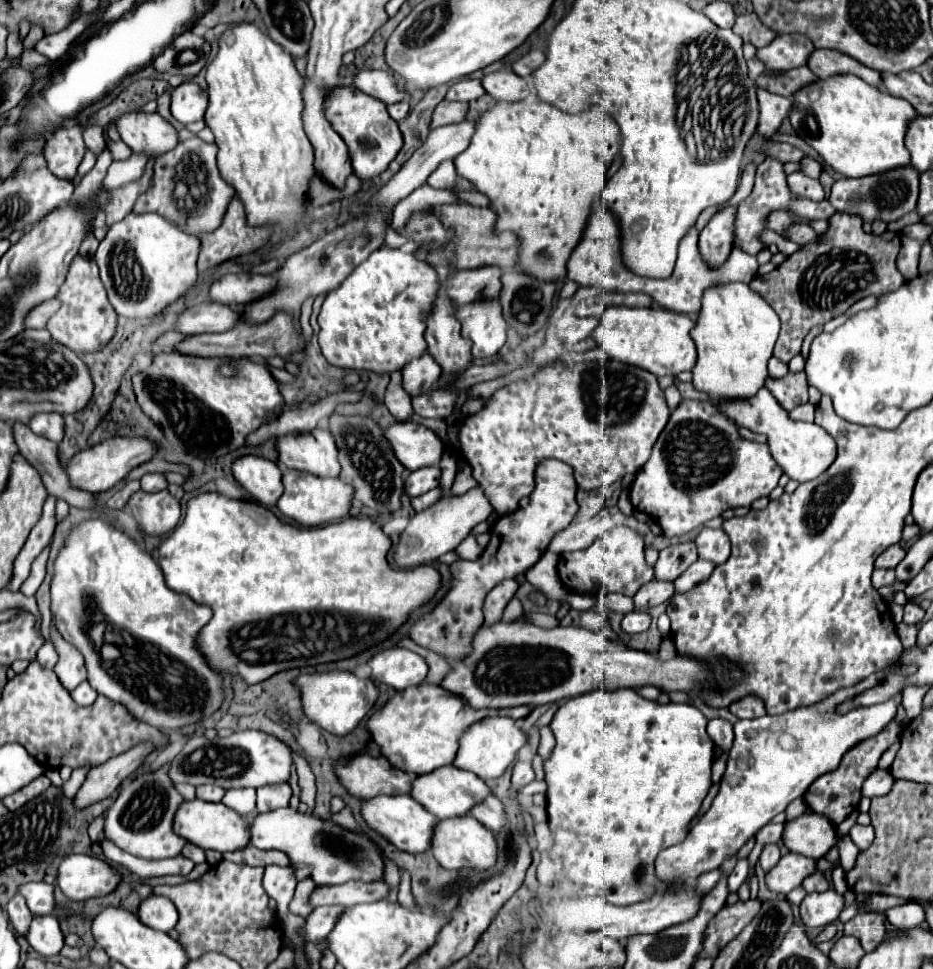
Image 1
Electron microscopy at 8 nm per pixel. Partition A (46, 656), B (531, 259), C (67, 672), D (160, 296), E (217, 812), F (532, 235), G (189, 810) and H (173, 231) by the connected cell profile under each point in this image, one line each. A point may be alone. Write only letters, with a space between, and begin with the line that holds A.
A
B F
C
D H
E G

